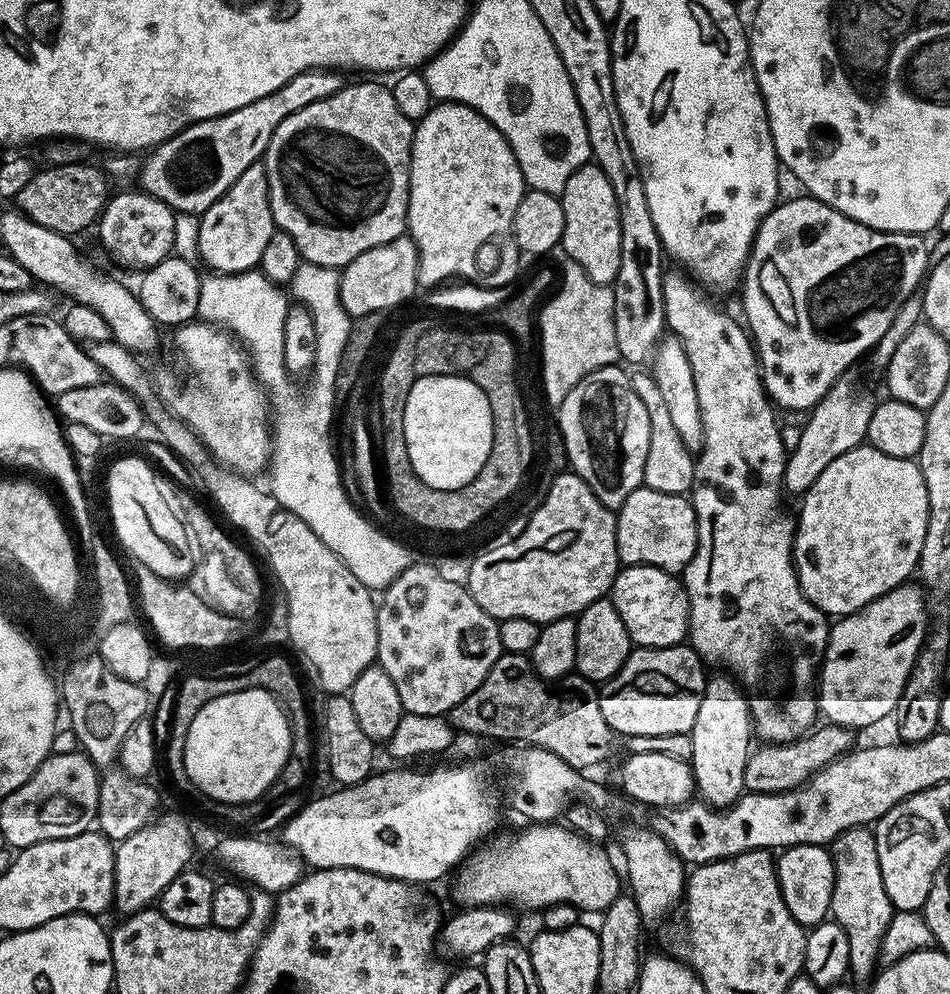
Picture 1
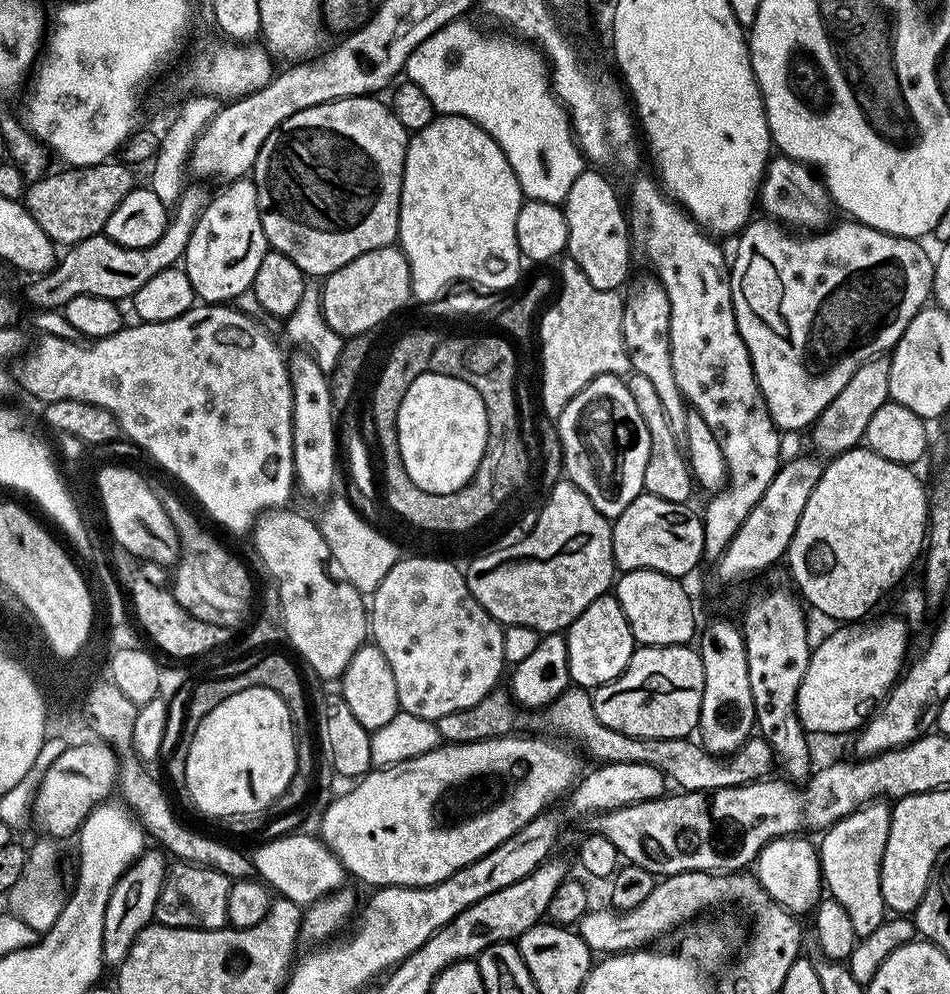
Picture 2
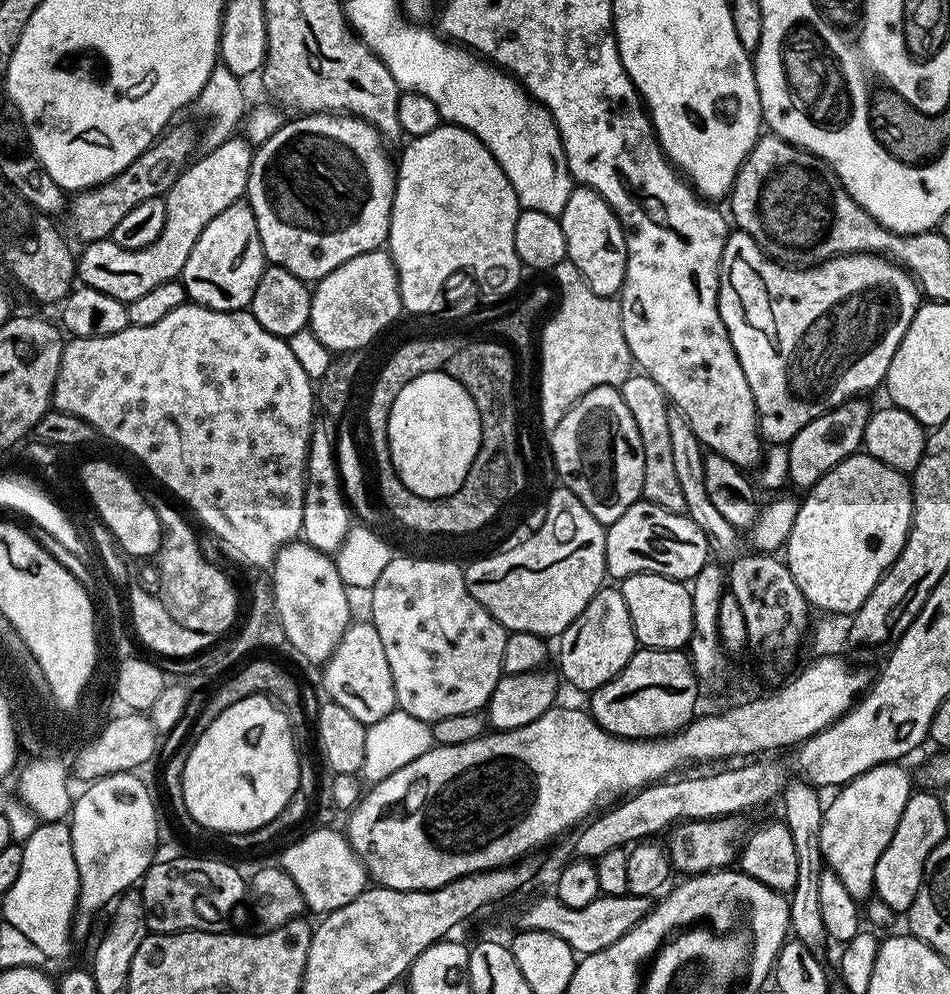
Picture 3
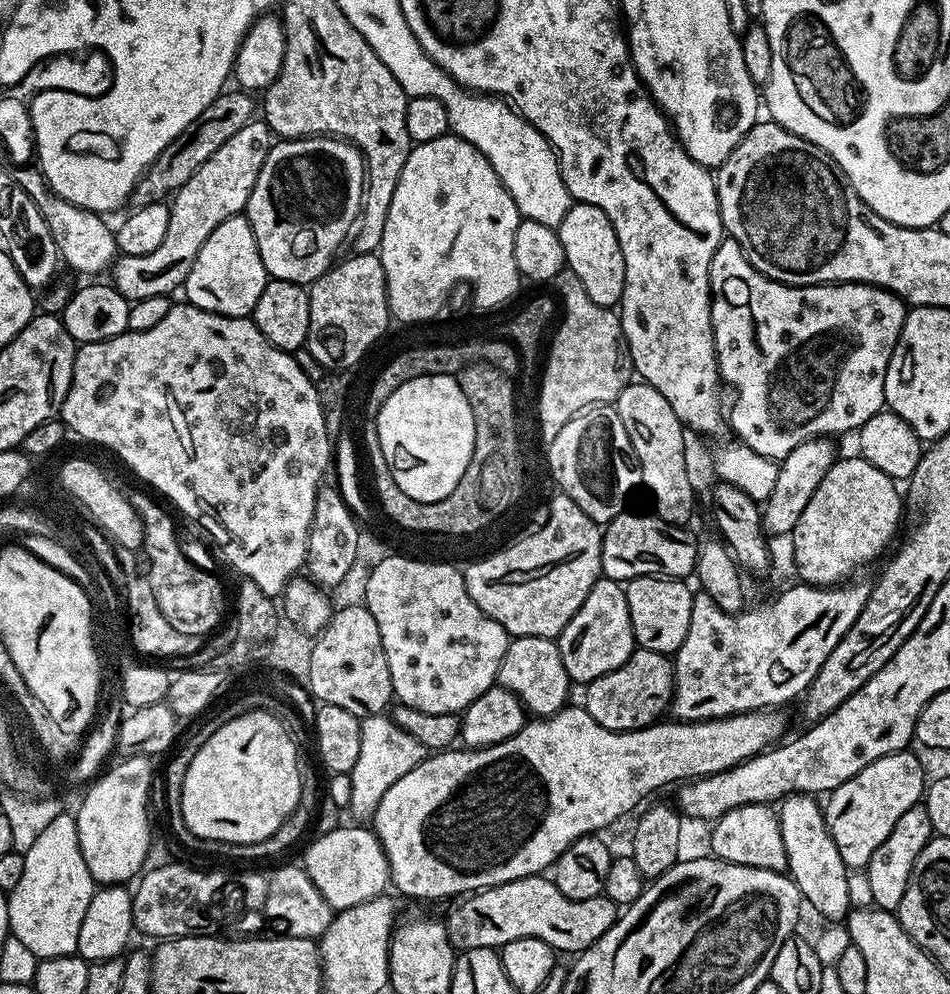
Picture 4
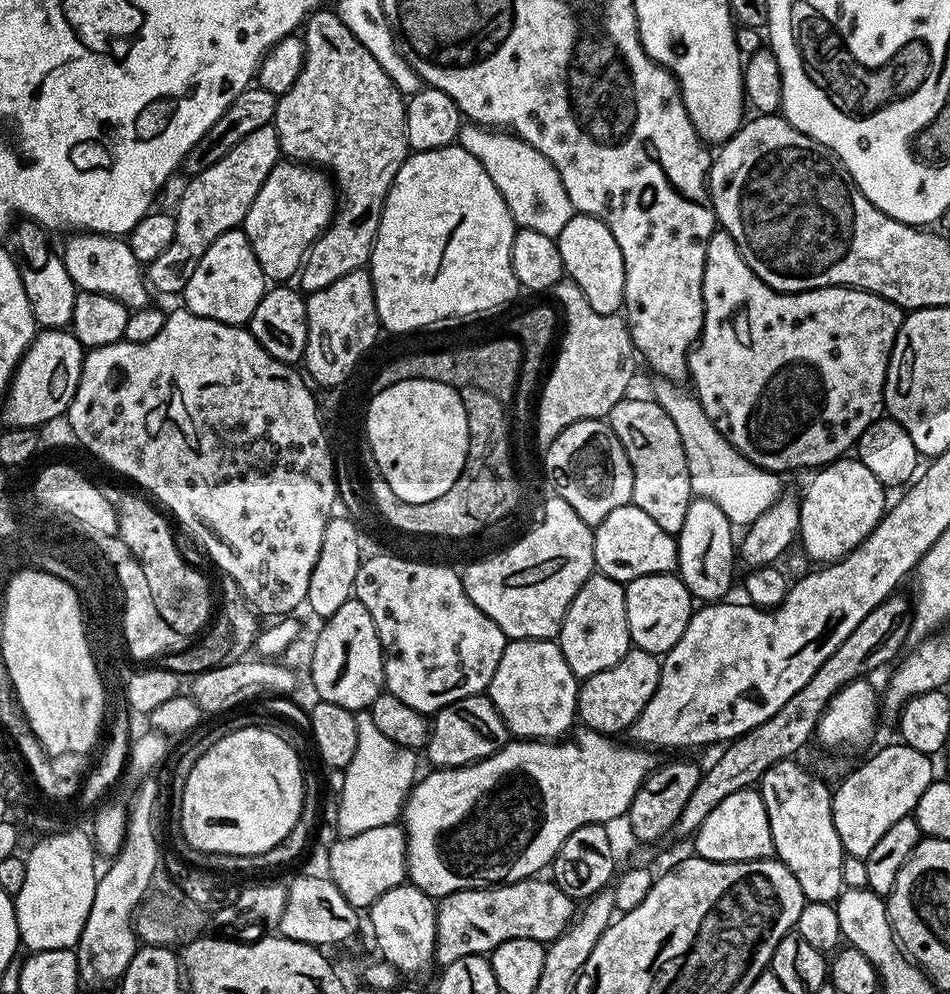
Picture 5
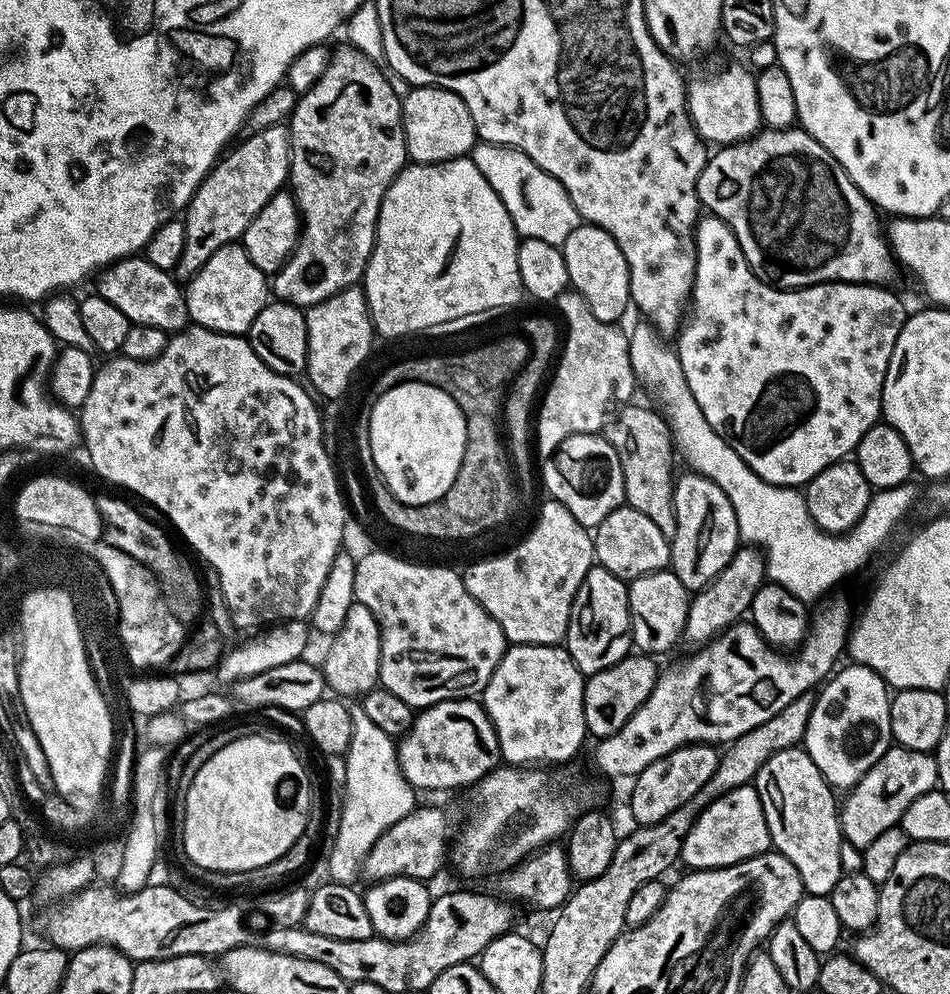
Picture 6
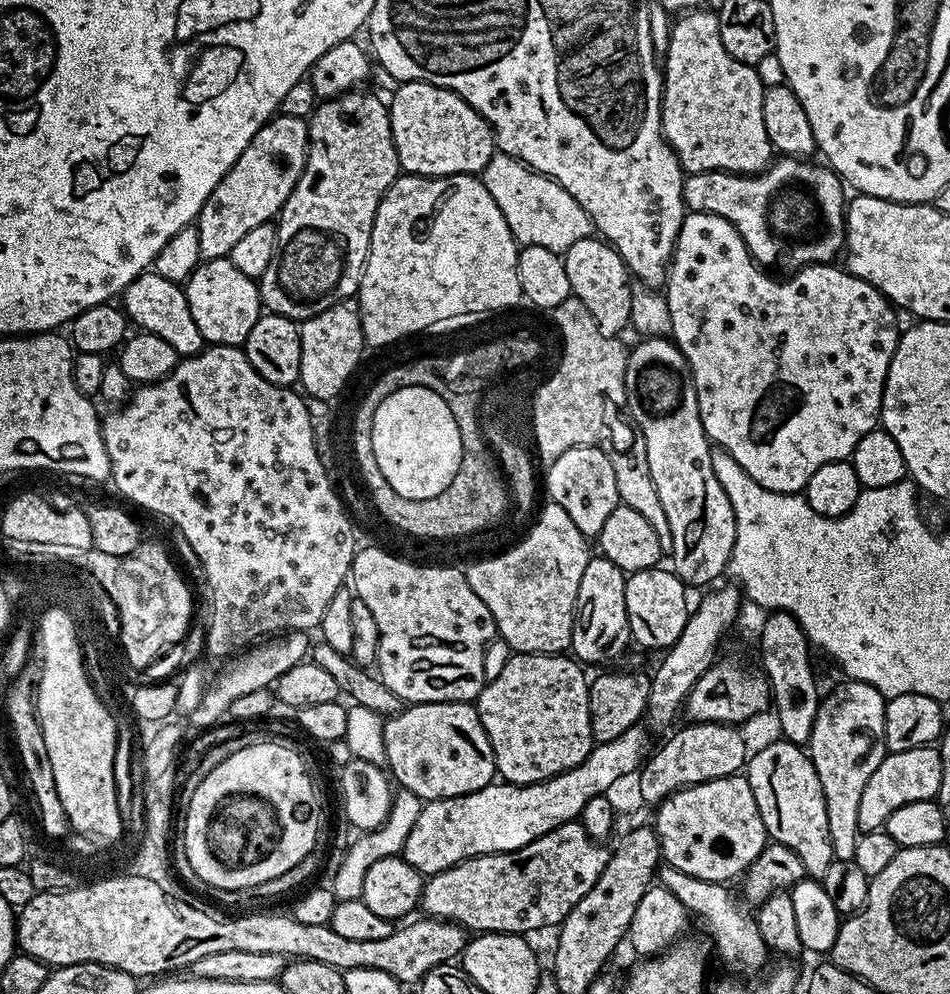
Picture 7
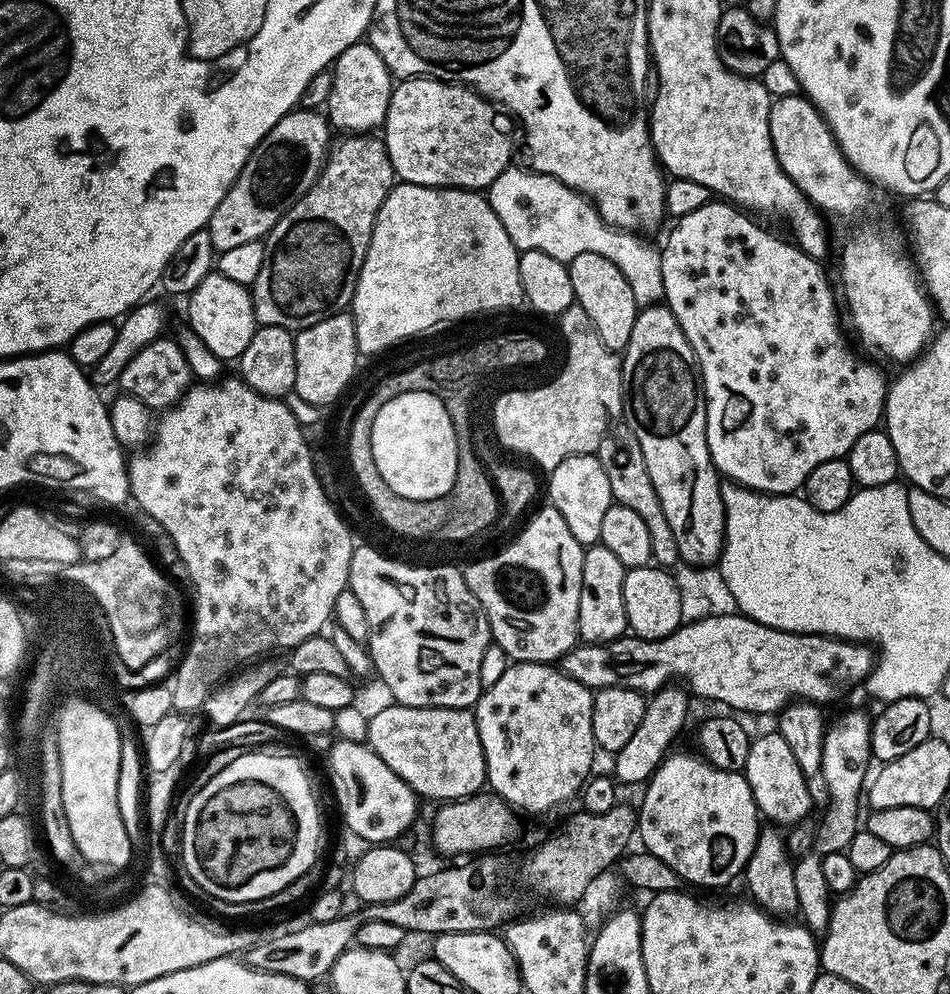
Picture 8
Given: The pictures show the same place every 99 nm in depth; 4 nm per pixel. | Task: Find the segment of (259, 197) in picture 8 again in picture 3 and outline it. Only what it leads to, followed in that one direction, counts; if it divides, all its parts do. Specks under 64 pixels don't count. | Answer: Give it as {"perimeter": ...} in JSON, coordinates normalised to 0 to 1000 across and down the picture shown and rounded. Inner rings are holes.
{"perimeter":[[[240,140],[227,149],[216,152],[212,161],[203,160],[197,166],[172,198],[175,223],[171,227],[171,235],[166,235],[158,247],[129,249],[116,239],[92,242],[85,248],[88,251],[83,251],[80,264],[83,285],[89,290],[107,292],[107,296],[116,296],[116,300],[134,304],[149,300],[149,296],[162,292],[162,288],[171,288],[171,284],[188,280],[213,231],[217,231],[217,226],[228,215],[234,215],[238,207],[254,204],[260,194],[267,149],[260,140],[252,140]]]}

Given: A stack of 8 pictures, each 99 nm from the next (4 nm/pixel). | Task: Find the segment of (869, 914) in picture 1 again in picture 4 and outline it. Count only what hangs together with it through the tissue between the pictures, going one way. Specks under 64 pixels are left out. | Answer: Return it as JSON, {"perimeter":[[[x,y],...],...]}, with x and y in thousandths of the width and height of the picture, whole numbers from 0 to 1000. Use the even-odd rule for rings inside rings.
{"perimeter":[[[953,755],[933,759],[928,763],[916,767],[916,771],[912,771],[912,775],[903,775],[903,779],[899,779],[899,783],[886,787],[886,791],[871,798],[868,805],[872,806],[867,805],[865,809],[868,831],[872,833],[873,839],[877,841],[878,850],[882,851],[882,856],[886,859],[888,870],[894,875],[913,874],[916,863],[920,863],[920,855],[924,855],[924,851],[928,851],[928,847],[933,847],[933,843],[937,843],[937,835],[941,835],[945,823],[949,823],[949,819],[954,819],[954,815],[958,815],[963,809],[969,808],[974,797],[973,773],[960,755]]]}

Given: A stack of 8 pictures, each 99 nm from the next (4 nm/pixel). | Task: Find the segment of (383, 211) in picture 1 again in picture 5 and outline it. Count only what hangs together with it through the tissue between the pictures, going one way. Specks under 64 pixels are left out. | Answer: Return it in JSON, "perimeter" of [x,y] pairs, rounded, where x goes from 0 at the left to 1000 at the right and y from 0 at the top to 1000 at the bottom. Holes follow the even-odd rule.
{"perimeter":[[[296,163],[284,171],[255,226],[283,283],[303,284],[306,278],[308,281],[315,275],[328,244],[348,225],[355,204],[356,193],[351,182],[336,168]]]}

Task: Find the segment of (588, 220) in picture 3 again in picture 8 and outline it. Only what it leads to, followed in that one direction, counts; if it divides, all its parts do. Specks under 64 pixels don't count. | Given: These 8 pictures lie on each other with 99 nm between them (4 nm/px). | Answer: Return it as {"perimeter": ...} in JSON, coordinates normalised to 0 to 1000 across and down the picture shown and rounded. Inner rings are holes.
{"perimeter":[[[614,254],[608,256],[608,260],[597,263],[597,268],[600,288],[604,288],[606,297],[605,305],[611,306],[617,316],[621,316],[621,324],[629,340],[634,340],[641,352],[649,356],[656,355],[657,349],[663,344],[663,332],[667,332],[672,313],[663,284],[655,272],[651,272],[651,268],[646,268],[646,264],[634,256]]]}

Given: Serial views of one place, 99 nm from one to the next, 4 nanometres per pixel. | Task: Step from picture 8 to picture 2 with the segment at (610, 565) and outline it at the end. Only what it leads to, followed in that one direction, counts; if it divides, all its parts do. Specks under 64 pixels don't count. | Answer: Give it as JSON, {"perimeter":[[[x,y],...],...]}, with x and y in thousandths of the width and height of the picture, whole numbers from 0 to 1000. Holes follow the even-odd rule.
{"perimeter":[[[637,598],[625,602],[613,618],[596,634],[598,645],[598,683],[605,691],[616,694],[633,692],[638,686],[651,682],[663,666],[672,649],[665,641],[663,626],[655,618],[655,610],[647,599]]]}

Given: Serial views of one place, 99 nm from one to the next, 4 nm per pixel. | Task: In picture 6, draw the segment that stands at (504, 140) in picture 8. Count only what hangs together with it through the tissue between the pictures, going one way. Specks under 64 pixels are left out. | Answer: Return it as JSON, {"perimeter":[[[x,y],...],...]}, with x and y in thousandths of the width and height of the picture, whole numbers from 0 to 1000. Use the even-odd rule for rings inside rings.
{"perimeter":[[[431,88],[423,99],[423,119],[425,120],[425,138],[429,160],[435,165],[460,165],[471,161],[480,161],[483,157],[493,157],[503,144],[499,119],[495,119],[495,111],[491,111],[491,103],[468,89]]]}

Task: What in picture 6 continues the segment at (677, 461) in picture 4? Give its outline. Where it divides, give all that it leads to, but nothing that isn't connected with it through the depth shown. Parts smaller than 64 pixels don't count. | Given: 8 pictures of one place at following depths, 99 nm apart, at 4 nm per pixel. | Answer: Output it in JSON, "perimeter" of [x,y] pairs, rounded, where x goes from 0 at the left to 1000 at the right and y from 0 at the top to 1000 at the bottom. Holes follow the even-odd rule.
{"perimeter":[[[671,404],[656,407],[653,415],[647,415],[643,424],[642,442],[648,450],[651,461],[655,465],[657,478],[657,502],[660,510],[680,517],[693,533],[705,545],[712,536],[712,518],[709,517],[709,474],[707,475],[707,455],[709,459],[709,440],[702,423],[692,411],[677,410]]]}

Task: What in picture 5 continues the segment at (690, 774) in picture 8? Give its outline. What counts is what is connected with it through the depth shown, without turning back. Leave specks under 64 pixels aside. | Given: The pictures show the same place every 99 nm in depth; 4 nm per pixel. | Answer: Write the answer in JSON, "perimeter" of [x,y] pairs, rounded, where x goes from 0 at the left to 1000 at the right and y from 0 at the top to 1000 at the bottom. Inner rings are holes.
{"perimeter":[[[795,792],[782,793],[768,803],[760,803],[731,838],[732,860],[744,865],[807,865],[814,860],[811,823],[801,798]]]}

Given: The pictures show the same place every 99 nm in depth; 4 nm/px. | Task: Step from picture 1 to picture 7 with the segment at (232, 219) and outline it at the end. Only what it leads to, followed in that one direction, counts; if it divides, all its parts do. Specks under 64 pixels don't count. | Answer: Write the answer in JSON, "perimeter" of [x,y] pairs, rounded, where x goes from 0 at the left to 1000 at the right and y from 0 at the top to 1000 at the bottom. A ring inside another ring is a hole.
{"perimeter":[[[239,258],[214,263],[202,273],[202,279],[193,291],[200,304],[200,317],[220,347],[256,347],[263,332],[267,332],[267,324],[272,324],[276,317],[273,285],[266,279],[255,276],[255,272],[251,272],[251,268],[246,268]]]}

